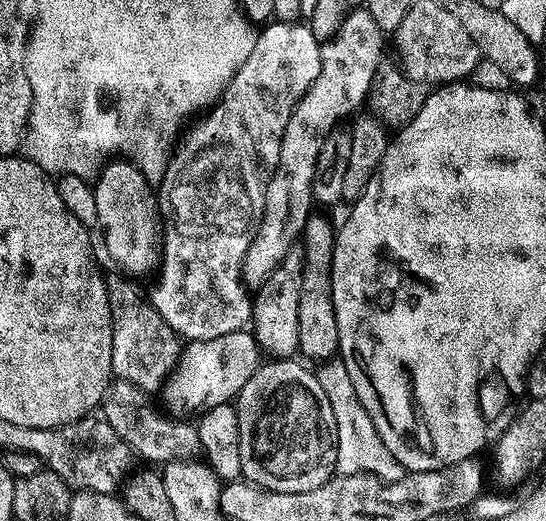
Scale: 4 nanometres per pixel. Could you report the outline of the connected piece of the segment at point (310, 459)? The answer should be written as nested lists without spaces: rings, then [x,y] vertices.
[[[296,358],[279,359],[276,361],[265,361],[258,366],[257,371],[243,385],[243,389],[238,393],[235,406],[237,409],[237,453],[241,471],[246,475],[250,484],[256,485],[267,491],[278,491],[279,493],[307,493],[311,489],[319,489],[324,483],[334,478],[335,471],[333,466],[338,466],[337,458],[337,432],[339,430],[339,421],[333,412],[333,401],[327,387],[317,380],[316,374],[304,367],[304,362],[296,363]]]

